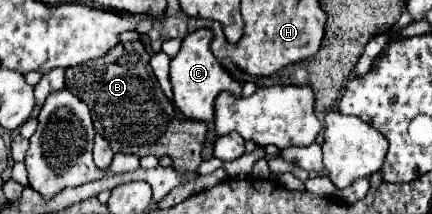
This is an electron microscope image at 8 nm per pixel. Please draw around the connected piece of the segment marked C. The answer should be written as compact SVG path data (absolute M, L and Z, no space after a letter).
M201 28L183 38L179 54L171 60L171 84L173 84L173 102L175 106L191 120L201 120L211 124L215 118L215 98L219 92L227 90L235 96L241 96L243 84L233 80L233 76L219 64L211 52L213 30Z

